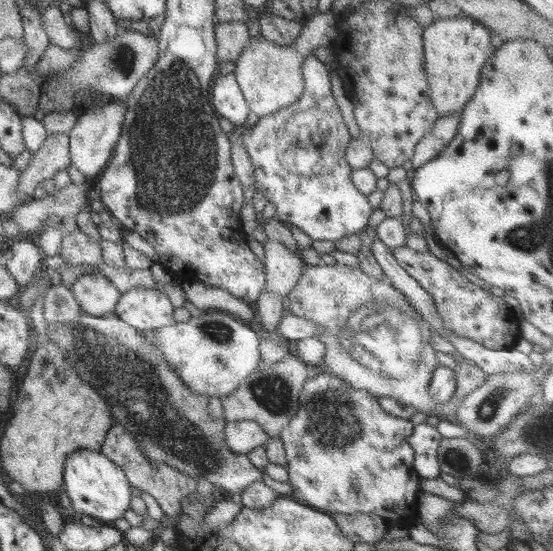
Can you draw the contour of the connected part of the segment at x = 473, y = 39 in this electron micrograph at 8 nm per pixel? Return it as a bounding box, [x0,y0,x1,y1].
[423,16,495,117]

